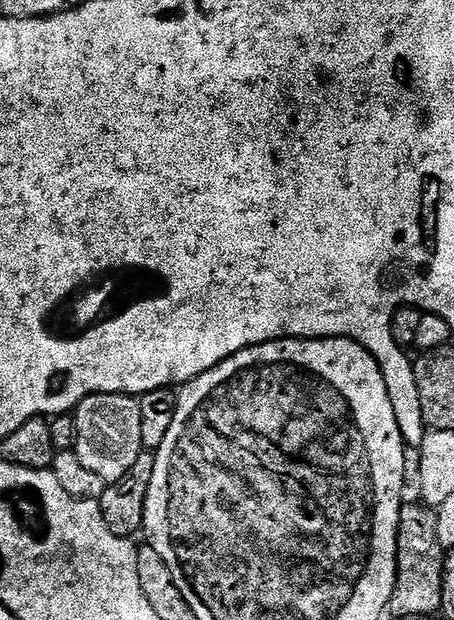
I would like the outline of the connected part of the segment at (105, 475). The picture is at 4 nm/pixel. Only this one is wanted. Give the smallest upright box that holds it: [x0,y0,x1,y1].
[72,393,144,484]

